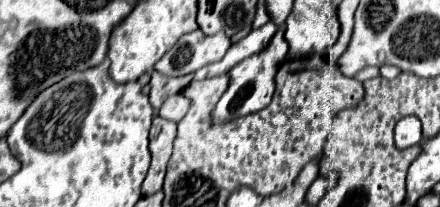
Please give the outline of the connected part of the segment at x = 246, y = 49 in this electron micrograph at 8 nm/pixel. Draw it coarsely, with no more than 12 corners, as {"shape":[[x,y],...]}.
{"shape":[[268,22],[232,44],[226,56],[200,68],[194,80],[226,74],[268,46],[276,24]]}

